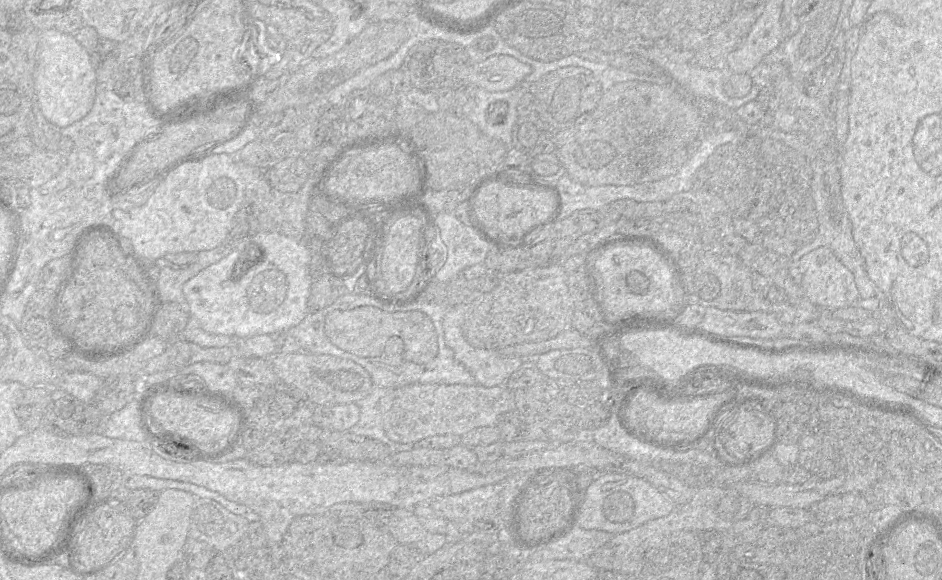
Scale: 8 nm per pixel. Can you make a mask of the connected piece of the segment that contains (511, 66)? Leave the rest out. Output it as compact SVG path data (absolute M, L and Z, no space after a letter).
M493 55L487 59L470 62L467 84L490 92L506 91L523 84L531 66L510 55Z

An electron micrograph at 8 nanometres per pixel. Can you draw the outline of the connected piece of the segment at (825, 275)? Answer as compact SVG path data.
M818 247L798 261L802 274L804 296L820 309L838 309L853 306L859 301L859 291L852 272L827 247Z

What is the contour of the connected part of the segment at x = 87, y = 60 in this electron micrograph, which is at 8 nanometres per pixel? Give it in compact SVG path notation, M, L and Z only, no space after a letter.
M51 28L39 33L37 63L34 70L36 104L44 117L59 128L65 128L91 110L97 94L96 70L90 53L68 34Z

